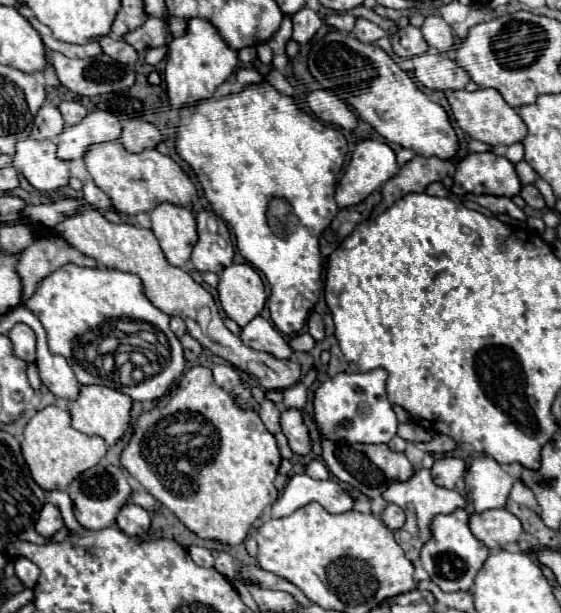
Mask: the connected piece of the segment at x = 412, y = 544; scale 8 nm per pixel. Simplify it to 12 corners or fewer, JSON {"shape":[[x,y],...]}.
{"shape":[[428,469],[406,483],[390,483],[388,503],[406,511],[398,541],[416,561],[430,539],[434,515],[466,509],[456,489],[438,487]]}

